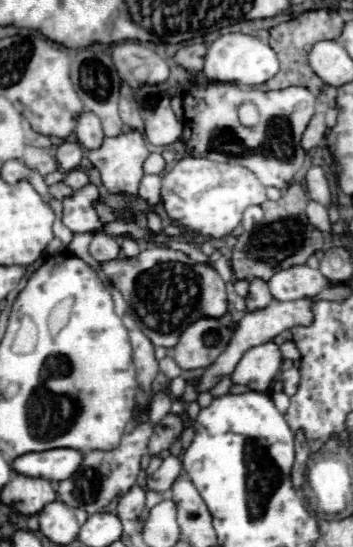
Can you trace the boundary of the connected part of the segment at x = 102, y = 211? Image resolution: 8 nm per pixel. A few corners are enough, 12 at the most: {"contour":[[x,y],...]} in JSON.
{"contour":[[102,200],[94,206],[100,222],[116,220],[118,216]]}

